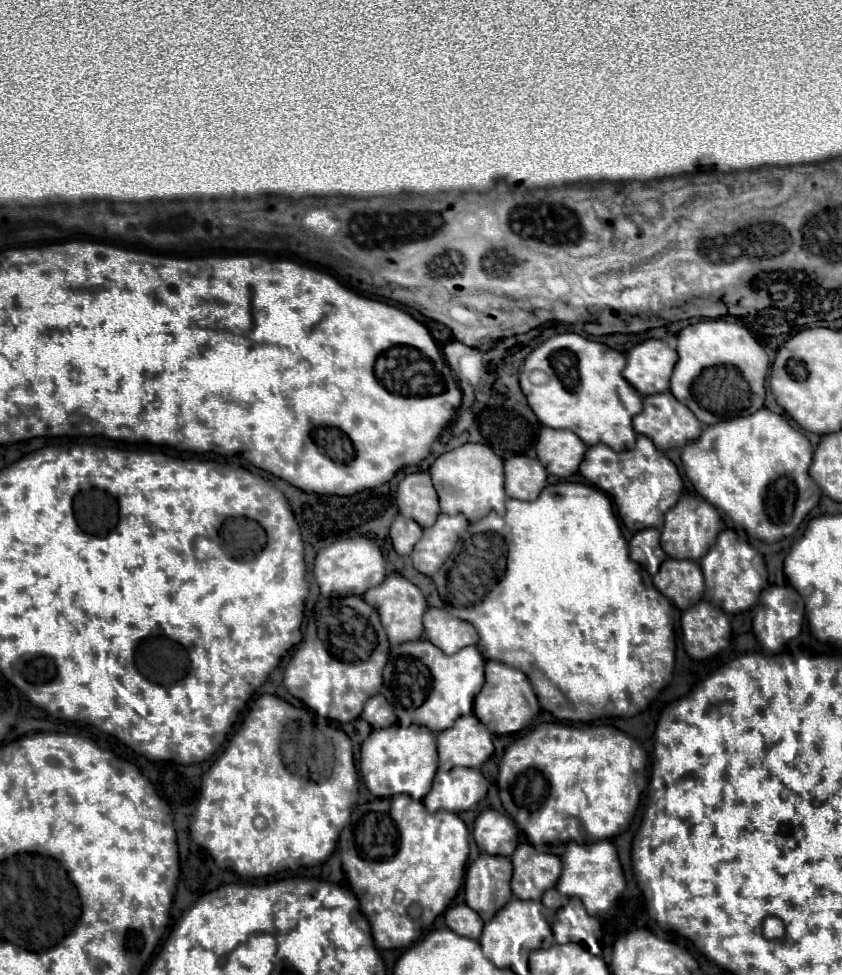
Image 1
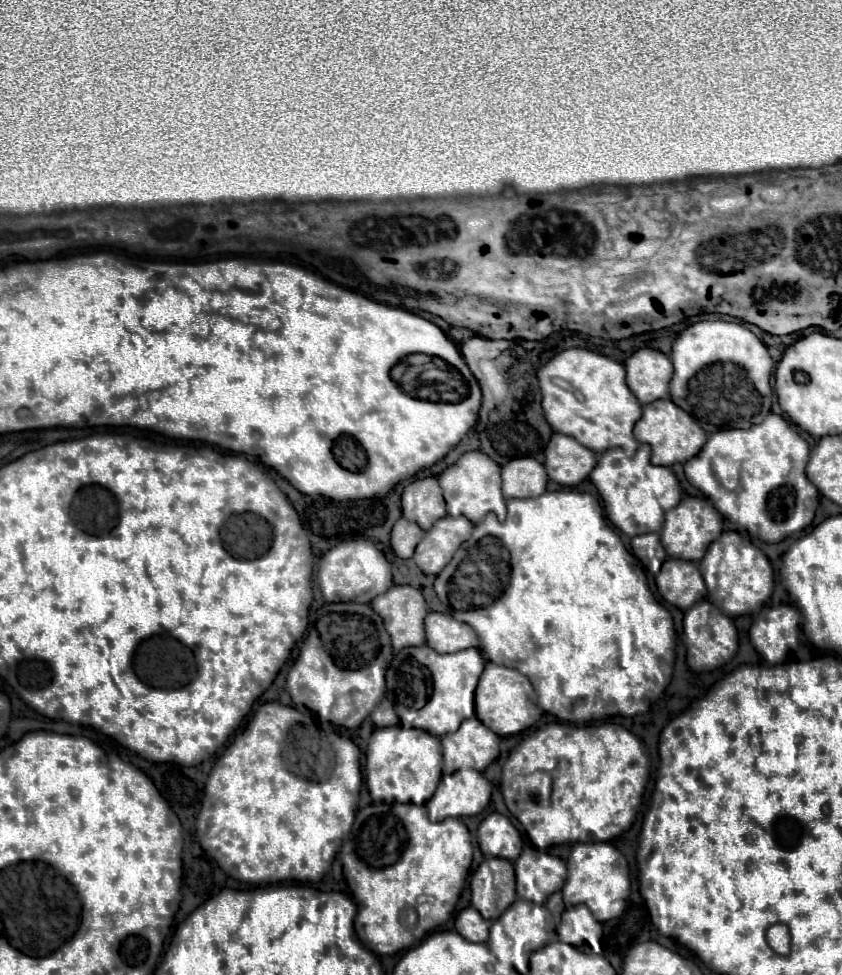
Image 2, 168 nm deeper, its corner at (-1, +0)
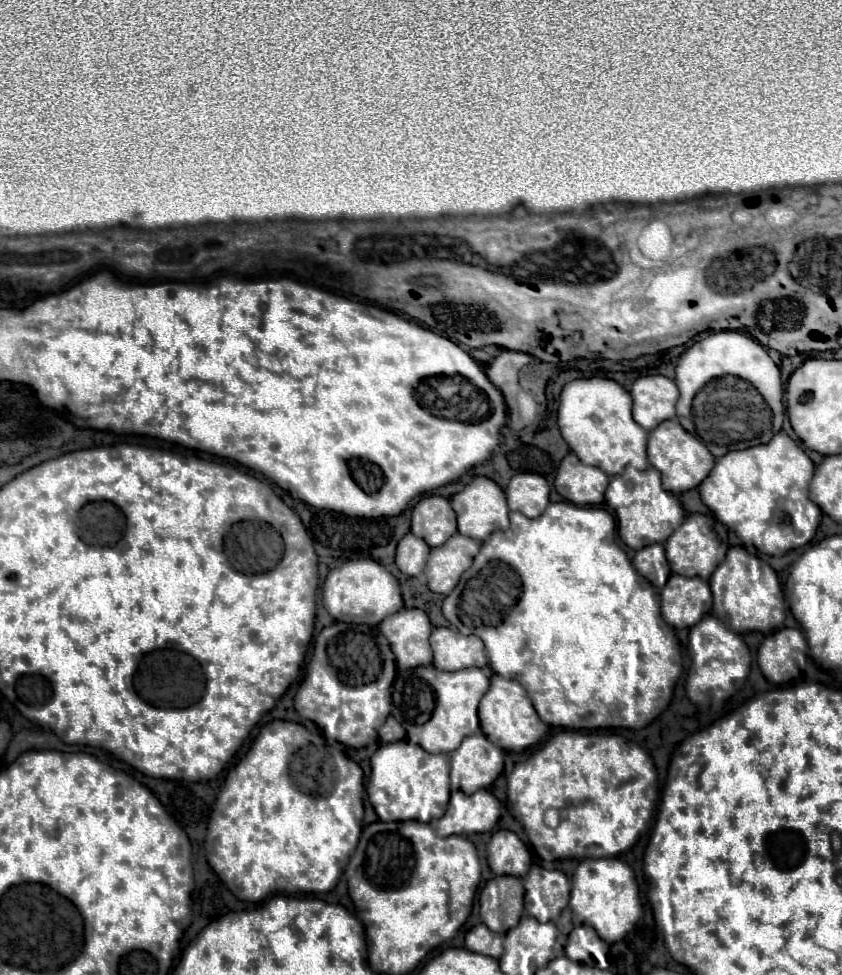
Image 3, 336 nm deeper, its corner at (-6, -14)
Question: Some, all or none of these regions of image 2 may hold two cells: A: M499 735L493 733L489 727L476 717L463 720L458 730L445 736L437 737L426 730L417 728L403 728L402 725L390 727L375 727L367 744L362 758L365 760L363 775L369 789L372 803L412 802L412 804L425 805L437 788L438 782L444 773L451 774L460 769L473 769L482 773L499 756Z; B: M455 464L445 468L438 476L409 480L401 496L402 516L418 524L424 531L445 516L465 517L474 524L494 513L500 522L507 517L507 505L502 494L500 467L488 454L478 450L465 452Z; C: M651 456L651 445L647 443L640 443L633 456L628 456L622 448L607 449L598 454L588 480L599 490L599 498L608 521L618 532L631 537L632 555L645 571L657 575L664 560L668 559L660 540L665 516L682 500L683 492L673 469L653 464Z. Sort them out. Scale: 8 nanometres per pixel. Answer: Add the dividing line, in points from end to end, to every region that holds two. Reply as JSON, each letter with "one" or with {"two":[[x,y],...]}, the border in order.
{"A":{"two":[[440,737],[441,771],[443,773]]},"B":{"two":[[436,477],[436,482],[440,487],[441,495],[445,502],[447,514]]},"C":{"two":[[659,533],[650,531],[641,533],[631,539]]}}

